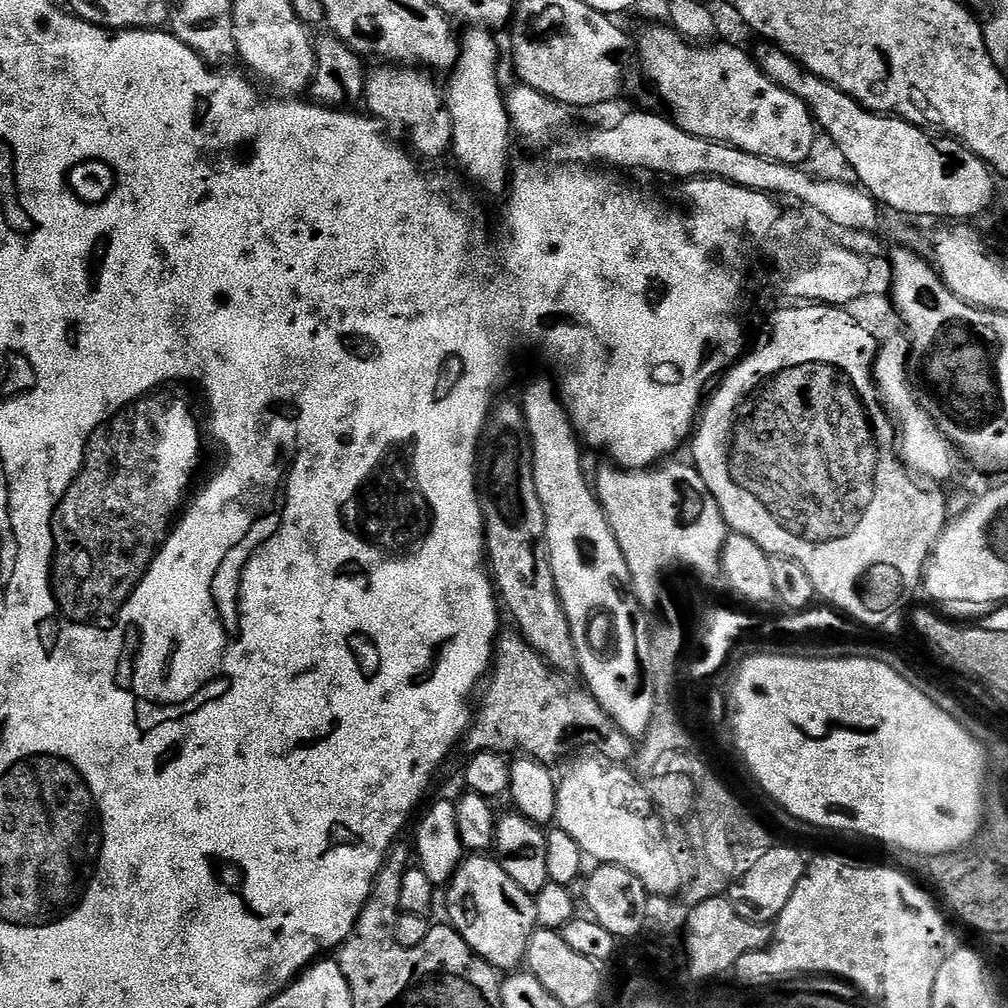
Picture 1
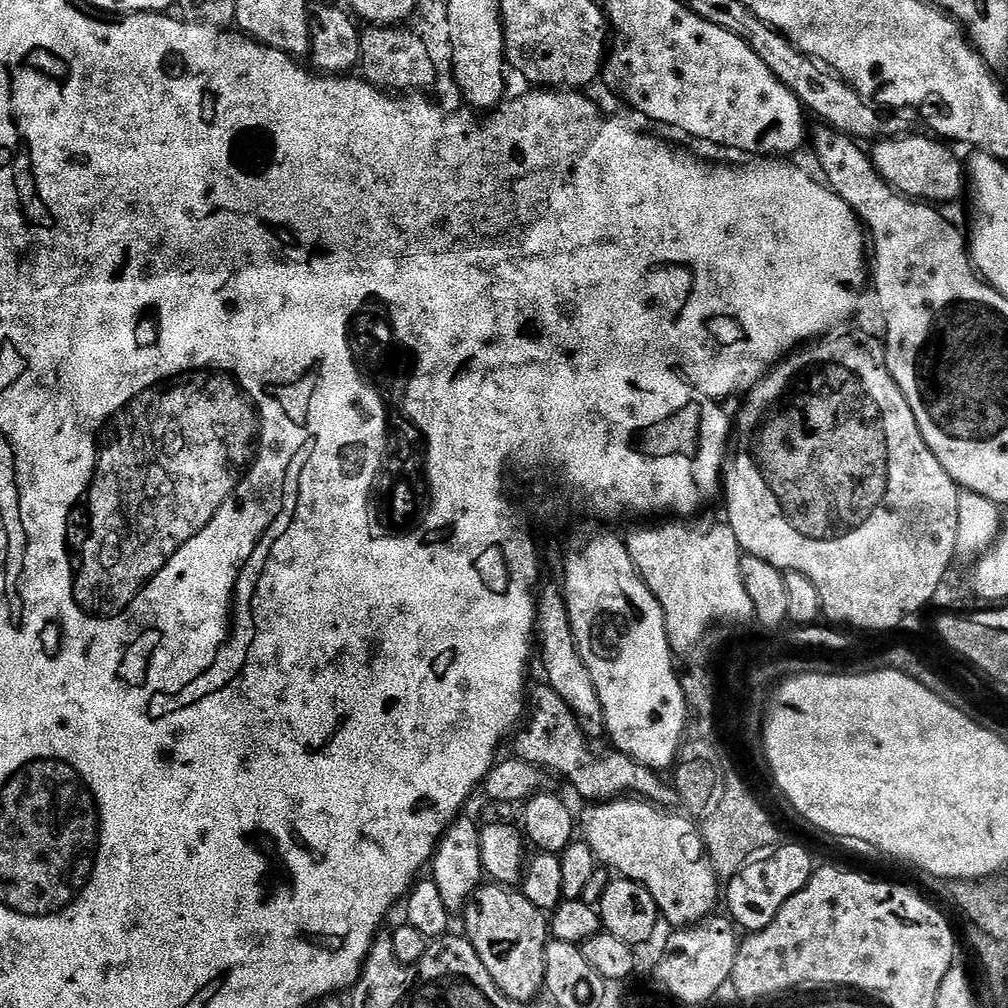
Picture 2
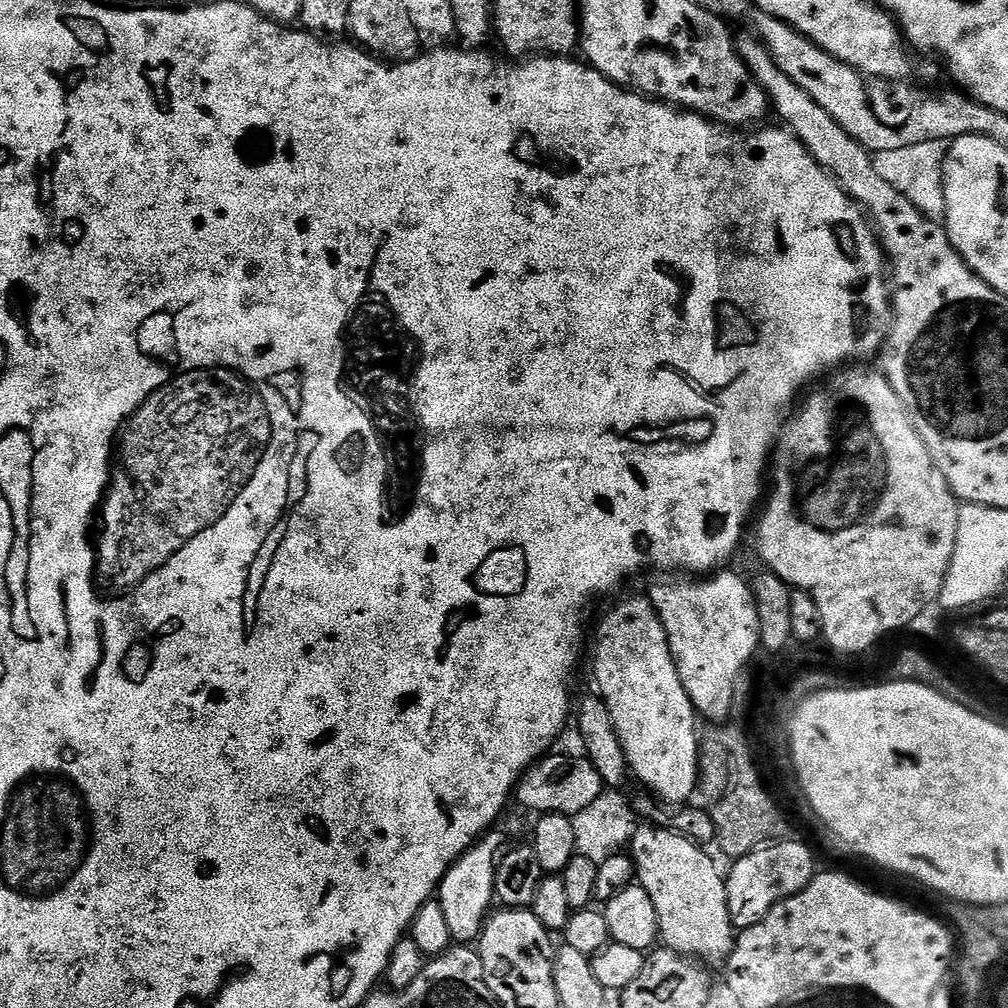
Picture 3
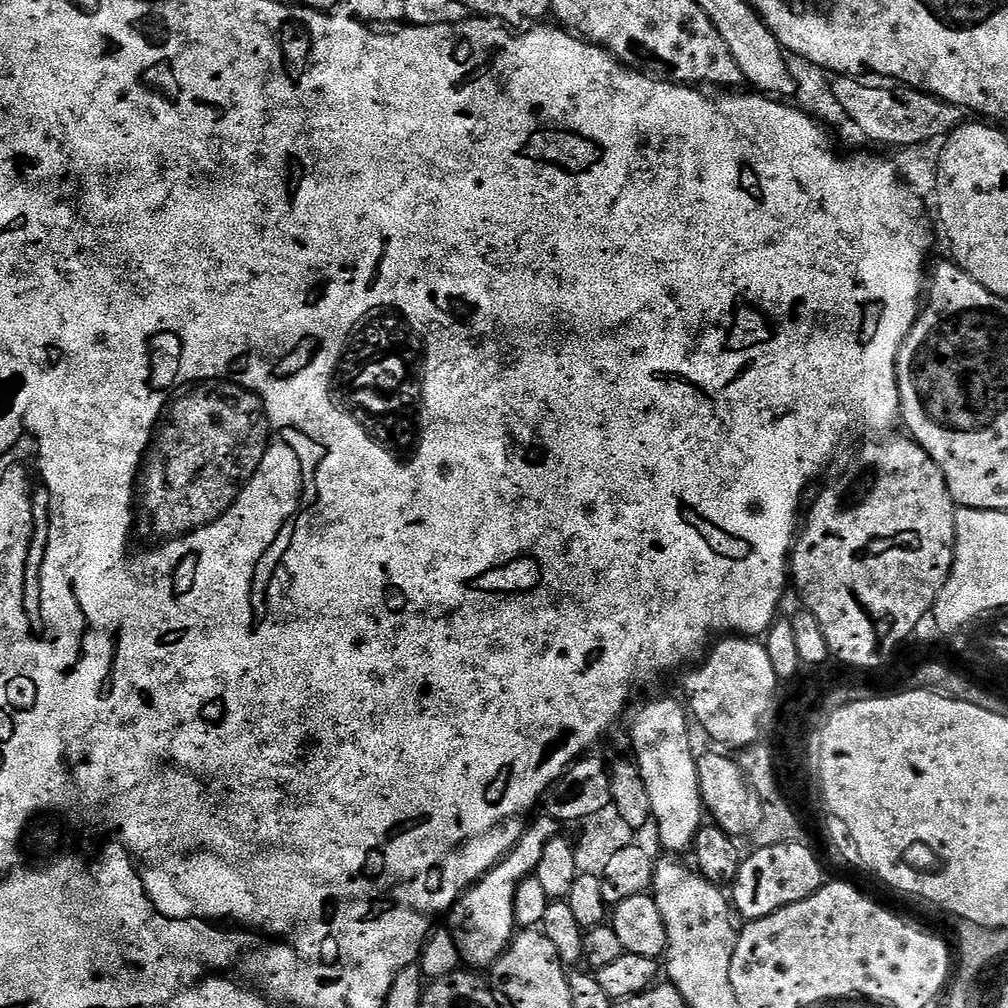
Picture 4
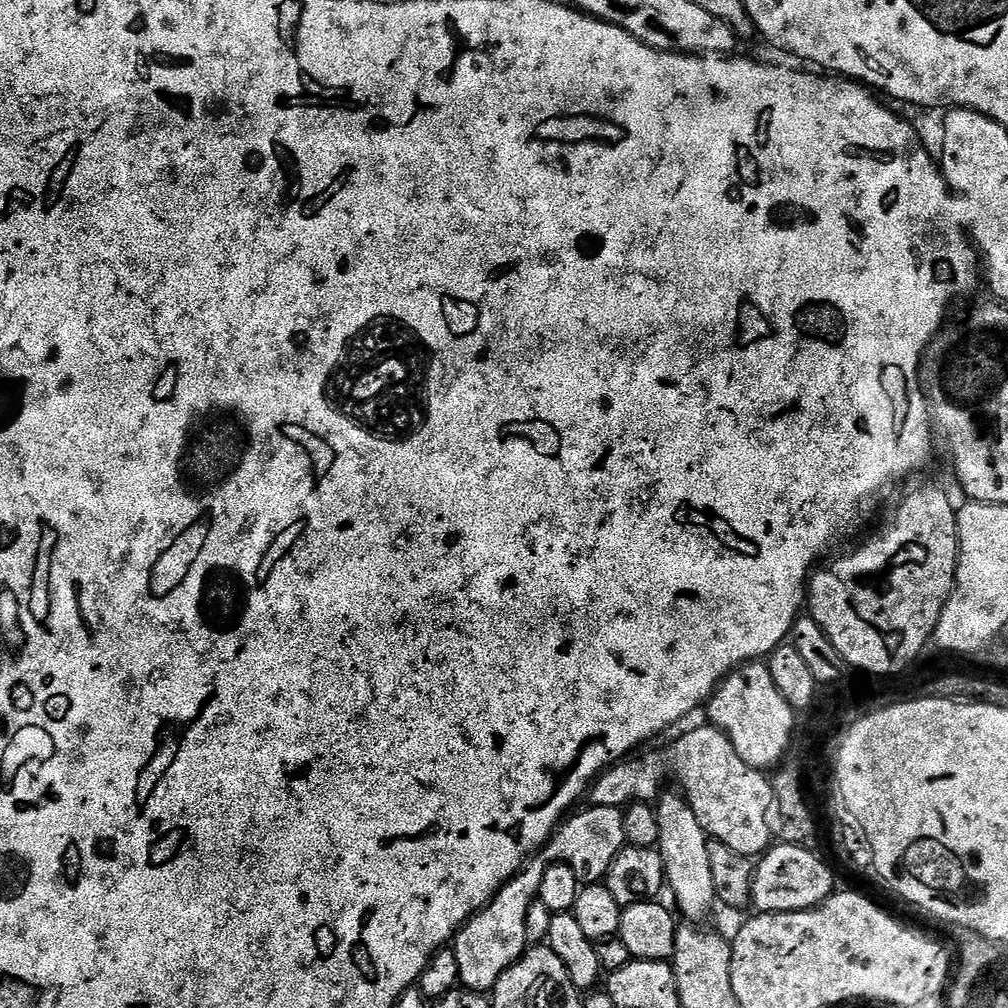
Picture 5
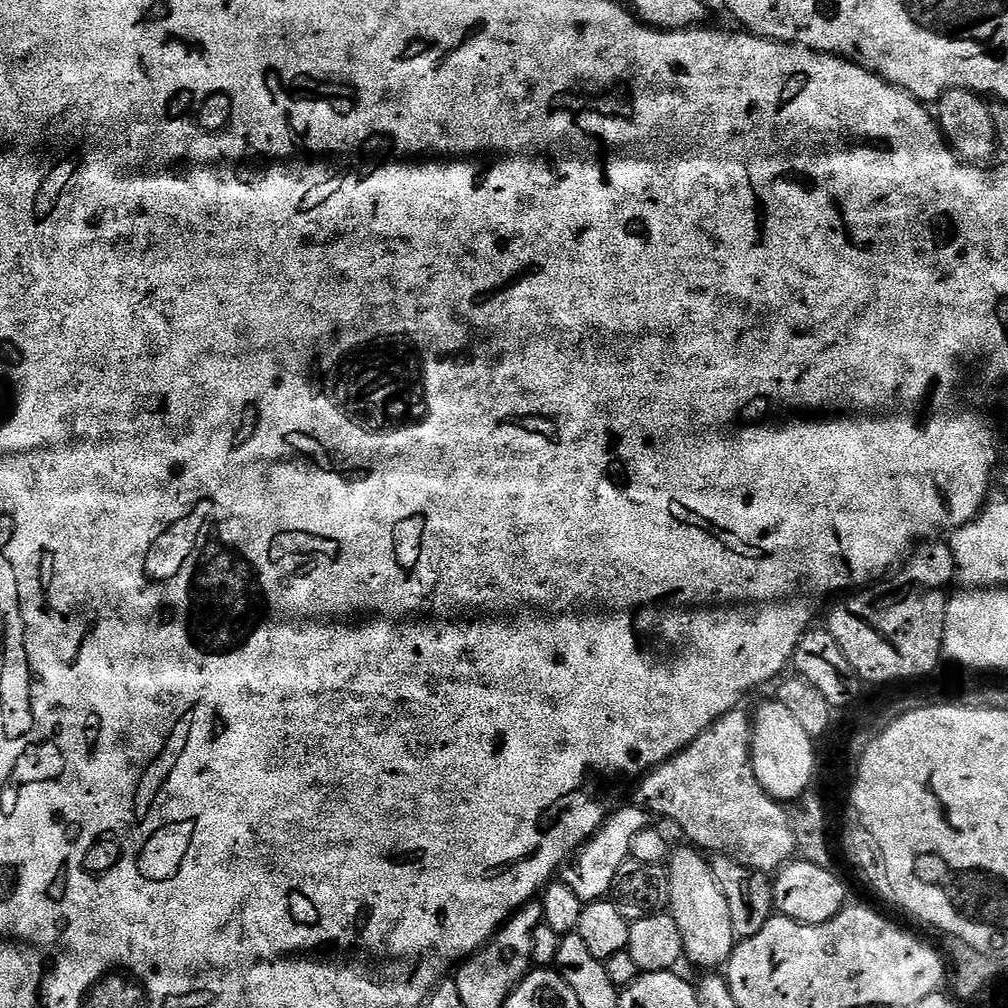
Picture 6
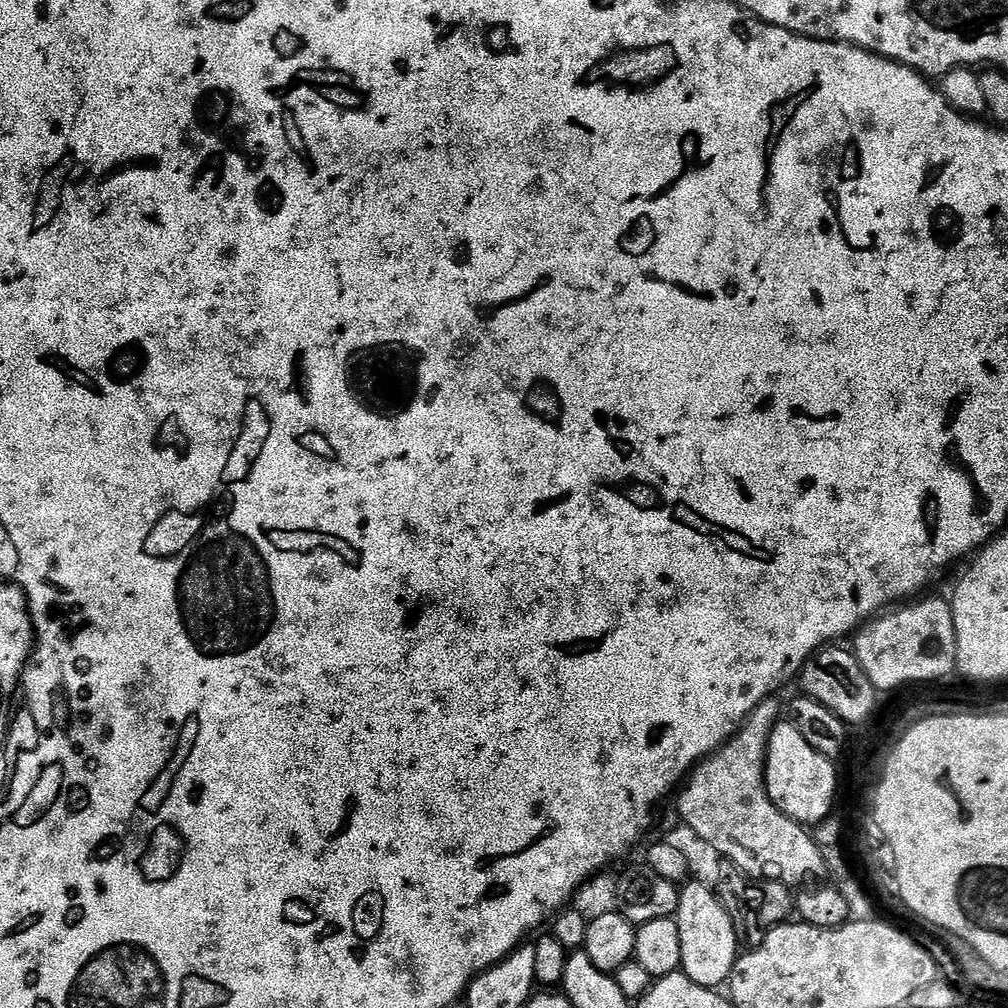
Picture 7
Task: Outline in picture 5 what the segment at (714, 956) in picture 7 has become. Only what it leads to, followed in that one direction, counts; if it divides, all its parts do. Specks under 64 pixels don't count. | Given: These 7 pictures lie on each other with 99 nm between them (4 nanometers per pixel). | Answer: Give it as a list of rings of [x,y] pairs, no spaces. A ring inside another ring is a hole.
[[[661,795],[655,809],[658,818],[660,843],[658,851],[664,863],[667,887],[672,888],[672,896],[680,907],[679,915],[688,922],[700,922],[717,903],[713,875],[710,872],[710,855],[707,850],[710,837],[698,824],[694,810],[683,795]]]

